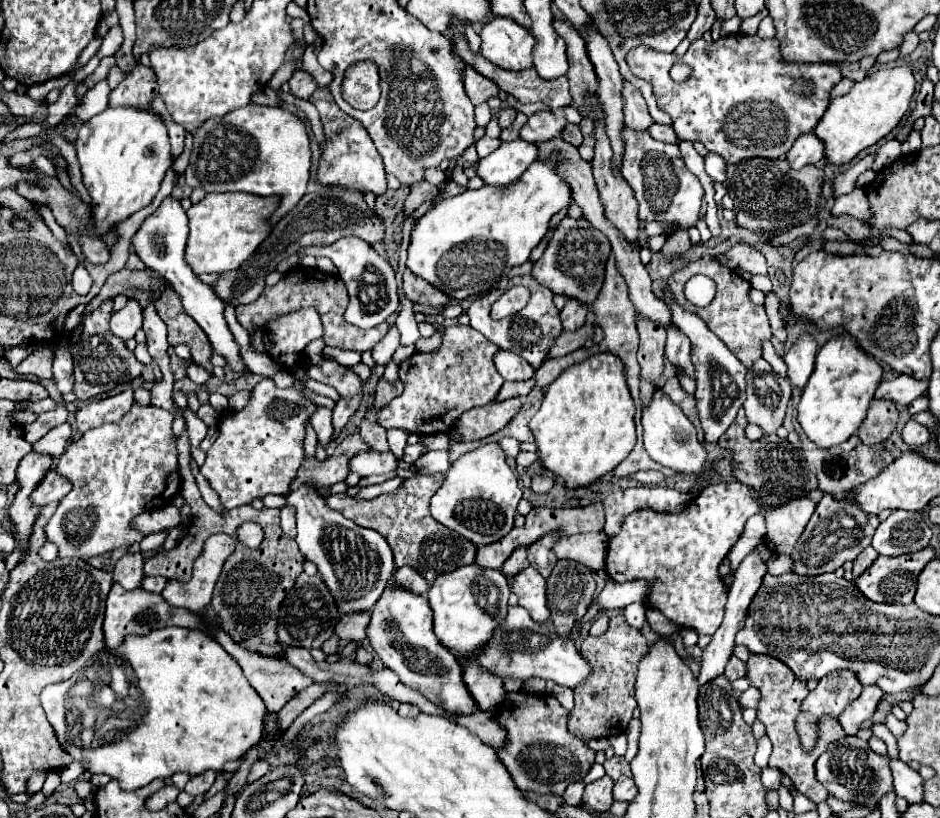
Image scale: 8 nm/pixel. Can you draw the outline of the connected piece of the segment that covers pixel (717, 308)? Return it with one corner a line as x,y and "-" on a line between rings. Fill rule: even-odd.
705,256
697,262
691,262
689,266
681,268
679,272
675,272
669,282
667,282
667,288
669,292
673,294
673,300
683,308
683,310
689,310
689,312
695,312
697,316
703,318
703,322
709,326
709,330
725,342
725,346
749,368
753,366
753,362
757,358
761,358
761,344
765,340
771,340
773,334
771,334
771,328
769,328
769,320
767,320
767,314
765,314
765,308
763,306
757,306
749,300
747,292
751,288
751,284
747,280
743,280
735,270
729,270
725,266
719,266
711,256
-
693,274
705,274
709,276
715,284
717,284
717,294
713,298
713,302
705,308
697,308
693,304
689,304
689,300
685,300
683,296
683,288
685,288
685,282
693,276

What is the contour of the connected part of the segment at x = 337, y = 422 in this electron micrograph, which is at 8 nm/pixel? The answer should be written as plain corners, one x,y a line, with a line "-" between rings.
329,356
323,358
319,364
309,366
303,382
307,378
329,384
339,392
339,400
337,400
337,406
333,410
333,426
335,426
335,438
337,438
341,428
349,422
349,418
355,414
355,410
361,404
363,382
351,370
351,366
343,366
335,358
329,358

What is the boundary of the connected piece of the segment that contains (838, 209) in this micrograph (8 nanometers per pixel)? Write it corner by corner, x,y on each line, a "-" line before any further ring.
855,188
851,194
847,196
839,196
835,200
835,206
831,210
831,214
851,214
859,220
865,220
869,216
869,206
867,206
867,200
865,200
865,192
863,188

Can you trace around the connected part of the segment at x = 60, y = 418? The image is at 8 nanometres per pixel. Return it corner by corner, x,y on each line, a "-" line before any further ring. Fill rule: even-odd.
57,408
57,410
51,410
42,413
38,418
29,426
25,426
25,438
29,444
35,444
41,436
45,436
51,428
63,424
67,420
67,410
65,408

